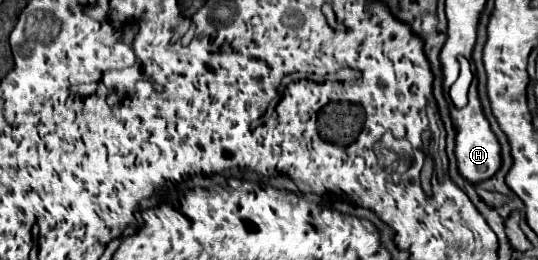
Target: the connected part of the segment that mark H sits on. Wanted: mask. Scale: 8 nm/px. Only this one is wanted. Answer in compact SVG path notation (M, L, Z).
M472 84L470 92L468 92L468 104L464 108L456 108L452 104L450 112L452 112L452 120L454 120L454 128L456 128L456 158L458 158L460 174L464 178L468 178L470 182L482 182L482 180L492 178L502 166L500 144L482 112L482 104L476 94L476 84Z

